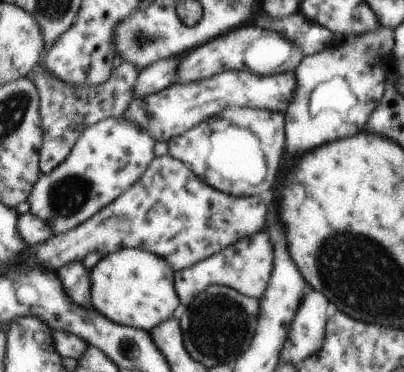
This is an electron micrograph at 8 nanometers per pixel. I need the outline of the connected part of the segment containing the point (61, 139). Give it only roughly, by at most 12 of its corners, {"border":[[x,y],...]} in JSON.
{"border":[[40,62],[43,139],[50,174],[93,119],[119,118],[139,75],[123,62],[99,85],[58,80]]}

